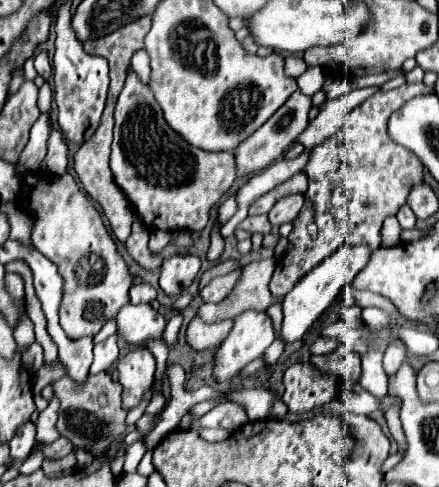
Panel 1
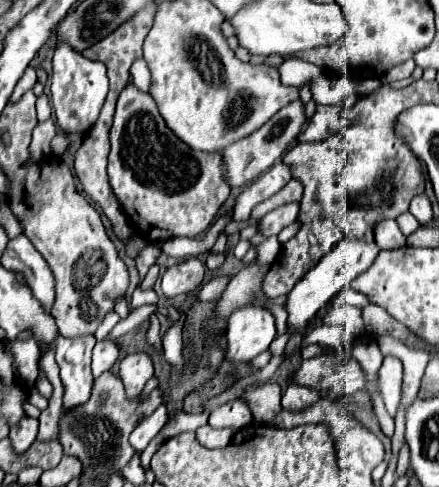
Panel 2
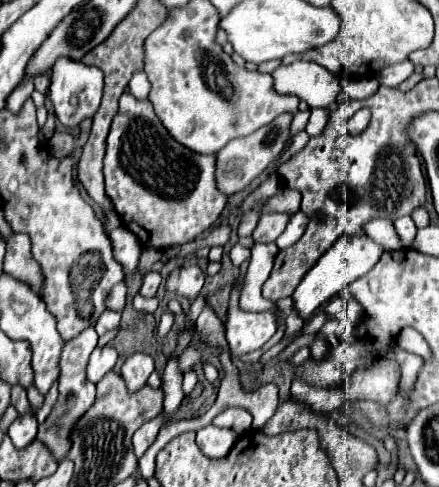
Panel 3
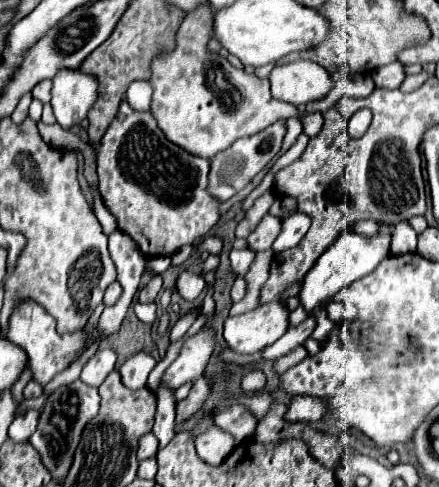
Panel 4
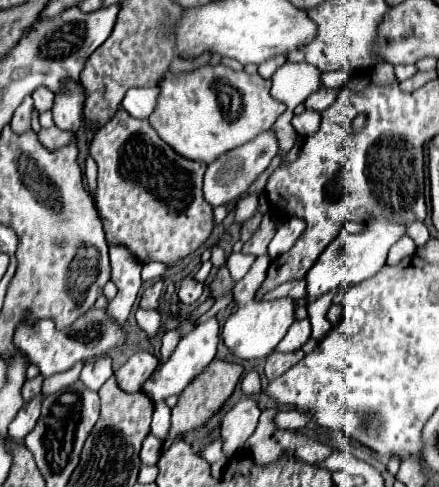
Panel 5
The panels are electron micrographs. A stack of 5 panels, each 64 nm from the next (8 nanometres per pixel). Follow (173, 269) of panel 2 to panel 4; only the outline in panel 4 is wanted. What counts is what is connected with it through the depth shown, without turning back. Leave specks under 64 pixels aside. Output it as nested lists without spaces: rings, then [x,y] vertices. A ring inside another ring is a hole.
[[[190,270],[182,272],[180,278],[178,278],[178,282],[176,282],[178,294],[180,294],[184,300],[188,300],[188,302],[194,302],[194,300],[200,296],[200,292],[204,290],[204,286],[206,286],[204,276],[202,276],[202,274],[194,274],[194,272],[190,272]]]

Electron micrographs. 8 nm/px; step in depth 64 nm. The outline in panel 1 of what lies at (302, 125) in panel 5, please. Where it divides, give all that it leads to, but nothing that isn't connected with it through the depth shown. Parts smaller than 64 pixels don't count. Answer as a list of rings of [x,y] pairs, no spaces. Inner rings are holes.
[[[362,88],[352,90],[348,96],[342,96],[340,100],[328,100],[320,106],[318,116],[308,124],[308,128],[302,132],[298,142],[306,142],[306,150],[312,150],[314,146],[322,144],[326,138],[336,134],[342,124],[344,116],[354,110],[358,104],[362,104],[366,98],[370,98],[378,88]]]

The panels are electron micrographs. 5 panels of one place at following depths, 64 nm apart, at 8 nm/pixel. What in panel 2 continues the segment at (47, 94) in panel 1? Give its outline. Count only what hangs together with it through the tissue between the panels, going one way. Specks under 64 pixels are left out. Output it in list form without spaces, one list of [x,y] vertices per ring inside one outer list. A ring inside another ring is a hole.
[[[42,94],[40,98],[37,98],[36,112],[38,122],[44,122],[44,120],[48,120],[48,118],[50,118],[52,108],[50,108],[50,102],[48,102],[48,96],[46,96],[46,94]]]

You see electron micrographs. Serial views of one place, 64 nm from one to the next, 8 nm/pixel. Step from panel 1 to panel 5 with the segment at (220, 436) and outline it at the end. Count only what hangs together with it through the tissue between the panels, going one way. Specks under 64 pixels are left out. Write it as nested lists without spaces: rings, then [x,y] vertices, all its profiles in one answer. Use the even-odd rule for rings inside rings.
[[[222,438],[210,442],[208,446],[199,452],[199,456],[206,460],[209,464],[213,464],[220,460],[225,460],[222,450]]]

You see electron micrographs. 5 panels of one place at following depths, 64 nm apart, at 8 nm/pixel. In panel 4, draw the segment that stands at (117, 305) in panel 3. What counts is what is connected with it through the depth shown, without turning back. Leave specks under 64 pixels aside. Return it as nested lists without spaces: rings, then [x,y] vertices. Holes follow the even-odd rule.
[[[112,282],[112,284],[106,288],[106,294],[104,294],[104,304],[106,304],[106,306],[112,306],[112,304],[120,298],[120,294],[122,294],[120,284],[118,284],[118,282]]]

